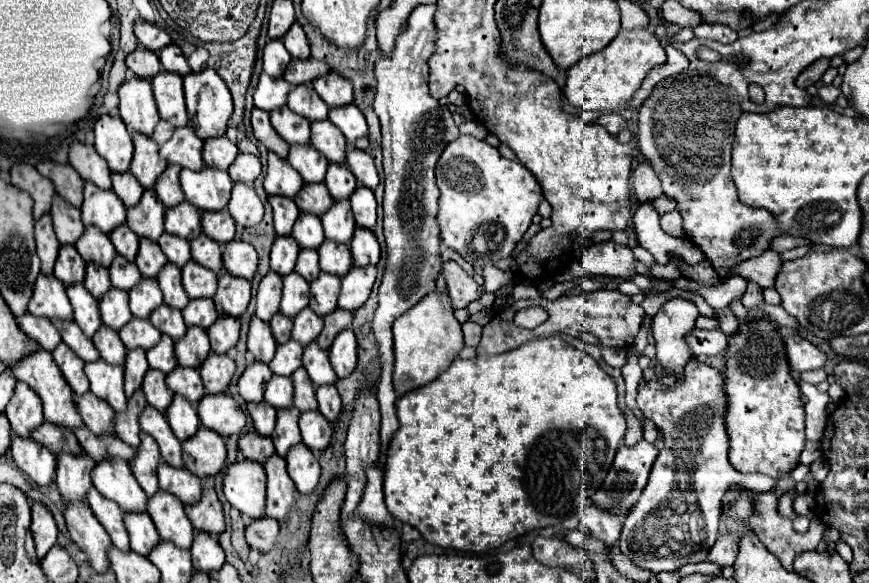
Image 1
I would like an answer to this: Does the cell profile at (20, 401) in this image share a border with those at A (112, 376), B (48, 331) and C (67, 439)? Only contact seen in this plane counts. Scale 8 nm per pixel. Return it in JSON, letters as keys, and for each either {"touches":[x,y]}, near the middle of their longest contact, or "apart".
{"A":"apart","B":"apart","C":{"touches":[35,428]}}

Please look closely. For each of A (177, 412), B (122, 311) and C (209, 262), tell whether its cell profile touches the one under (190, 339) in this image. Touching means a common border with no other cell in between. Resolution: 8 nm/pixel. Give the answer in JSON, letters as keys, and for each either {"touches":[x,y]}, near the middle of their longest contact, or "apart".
{"A":"apart","B":"apart","C":"apart"}

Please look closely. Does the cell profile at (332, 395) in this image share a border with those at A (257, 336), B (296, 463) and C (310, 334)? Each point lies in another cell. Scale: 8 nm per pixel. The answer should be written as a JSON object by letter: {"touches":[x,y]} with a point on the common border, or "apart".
{"A":"apart","B":"apart","C":"apart"}

